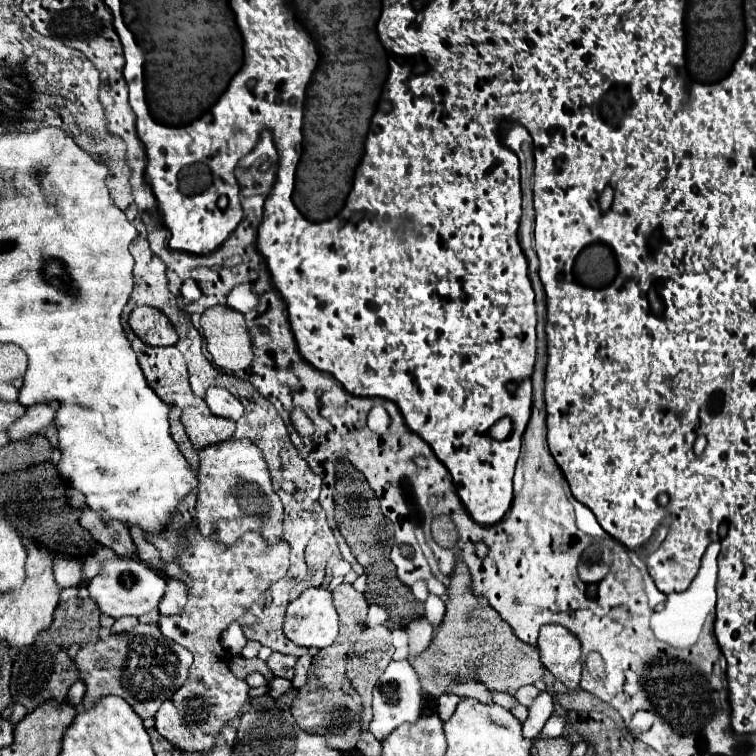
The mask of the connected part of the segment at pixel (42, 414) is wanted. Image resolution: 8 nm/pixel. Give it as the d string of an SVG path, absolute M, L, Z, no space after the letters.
M49 401L49 403L41 403L41 405L29 407L25 411L25 415L21 419L17 419L9 427L11 441L29 439L31 435L37 435L37 433L47 431L47 427L53 425L53 419L55 419L57 409L59 409L59 401Z

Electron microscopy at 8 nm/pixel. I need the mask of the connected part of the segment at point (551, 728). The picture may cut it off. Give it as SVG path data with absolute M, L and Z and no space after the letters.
M552 715L546 724L544 725L540 735L538 735L535 739L546 739L546 738L555 738L559 737L564 732L564 724L567 724L567 718L563 716L555 716Z

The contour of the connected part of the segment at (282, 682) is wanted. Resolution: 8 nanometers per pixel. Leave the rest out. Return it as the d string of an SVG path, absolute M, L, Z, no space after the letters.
M275 677L275 679L269 683L269 695L271 695L273 699L279 699L279 697L285 695L289 689L291 689L291 681L289 681L289 679L279 679L279 677Z

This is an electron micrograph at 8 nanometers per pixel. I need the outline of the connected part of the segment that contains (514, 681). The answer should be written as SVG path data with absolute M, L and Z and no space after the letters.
M461 559L457 561L449 579L467 583L449 583L445 599L447 611L439 629L433 633L431 645L423 653L409 657L409 663L421 679L423 691L431 697L439 697L447 691L447 687L459 683L461 679L469 679L483 683L489 691L515 695L519 687L533 685L535 681L543 679L545 667L539 659L539 649L517 639L513 629L485 601L485 597L477 597L471 591L469 569Z

